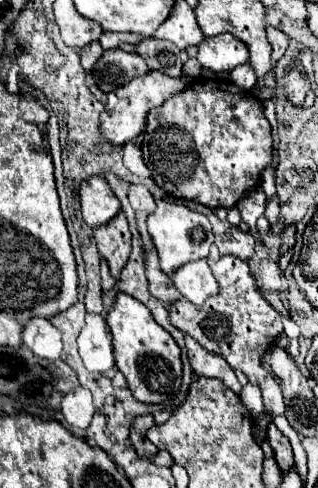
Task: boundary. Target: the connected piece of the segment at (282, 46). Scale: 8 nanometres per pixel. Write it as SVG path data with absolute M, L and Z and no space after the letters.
M267 26L267 40L273 46L273 56L271 58L273 58L273 62L277 62L285 54L285 50L289 46L289 36L285 32L273 28L273 26Z

